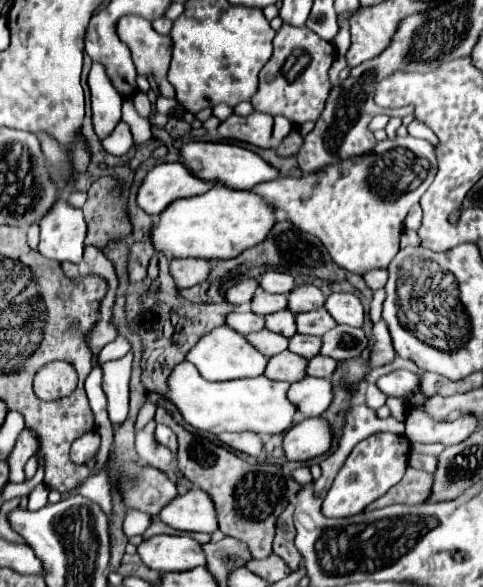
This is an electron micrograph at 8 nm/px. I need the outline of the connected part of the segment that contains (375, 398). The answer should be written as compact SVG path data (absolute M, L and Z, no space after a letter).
M369 383L369 385L365 387L365 403L367 403L371 409L383 407L383 405L385 405L385 399L387 399L387 397L377 389L377 385Z

